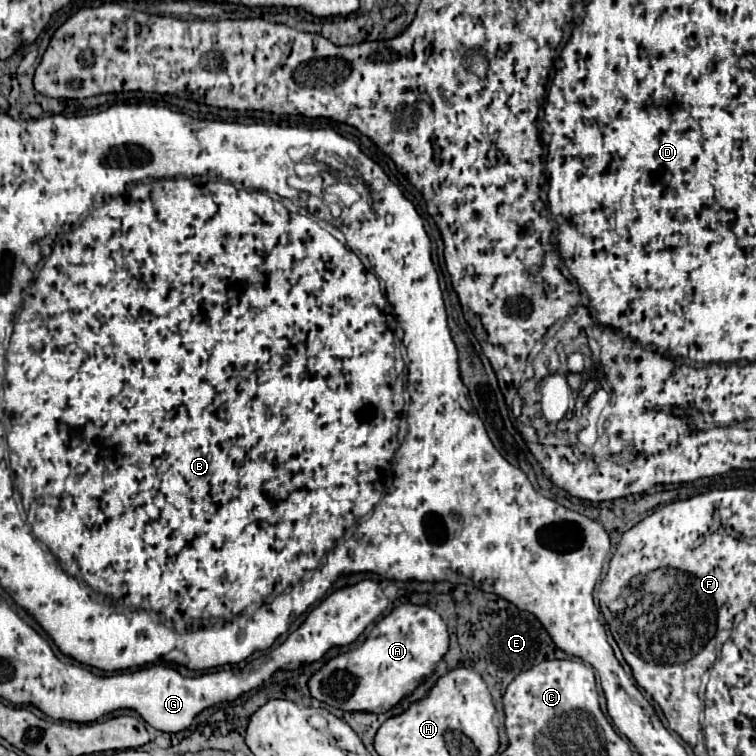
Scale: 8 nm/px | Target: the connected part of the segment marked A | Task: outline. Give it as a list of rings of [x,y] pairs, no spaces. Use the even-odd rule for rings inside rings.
[[[404,603],[388,617],[380,619],[362,645],[350,649],[348,653],[340,653],[314,673],[308,687],[312,697],[326,705],[342,711],[380,715],[396,707],[404,697],[412,695],[412,691],[434,673],[448,647],[450,635],[442,617],[426,605]]]

